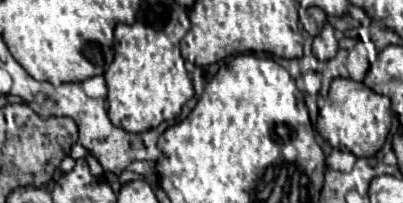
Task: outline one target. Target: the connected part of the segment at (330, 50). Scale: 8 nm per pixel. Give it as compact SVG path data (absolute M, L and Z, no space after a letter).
M325 24L323 32L313 40L313 54L319 62L327 62L331 58L335 58L339 46L337 46L337 38L333 34L331 24Z

